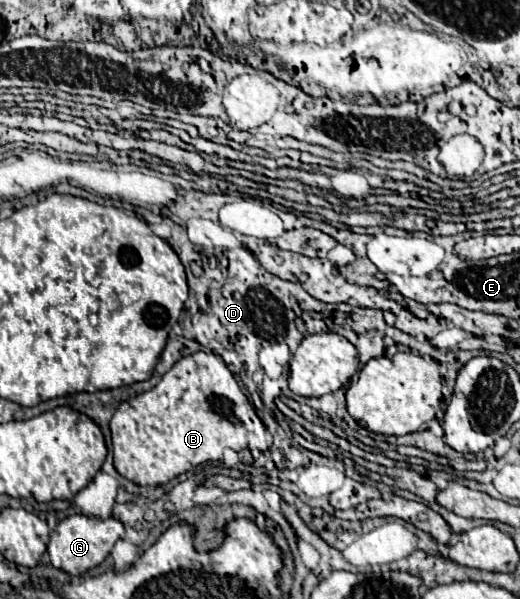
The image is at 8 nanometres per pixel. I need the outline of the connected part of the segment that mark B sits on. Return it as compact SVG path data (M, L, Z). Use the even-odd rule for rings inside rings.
M198 351L194 355L182 357L150 391L120 403L114 417L110 419L110 433L112 433L112 453L114 453L114 467L116 471L136 485L166 485L174 477L192 471L196 465L206 461L220 461L222 451L226 447L240 451L240 449L258 449L267 451L273 443L273 437L262 423L260 417L242 389L238 387L234 375L226 367L224 359L214 353ZM212 397L224 397L232 403L232 417L224 417L222 413L214 411Z

